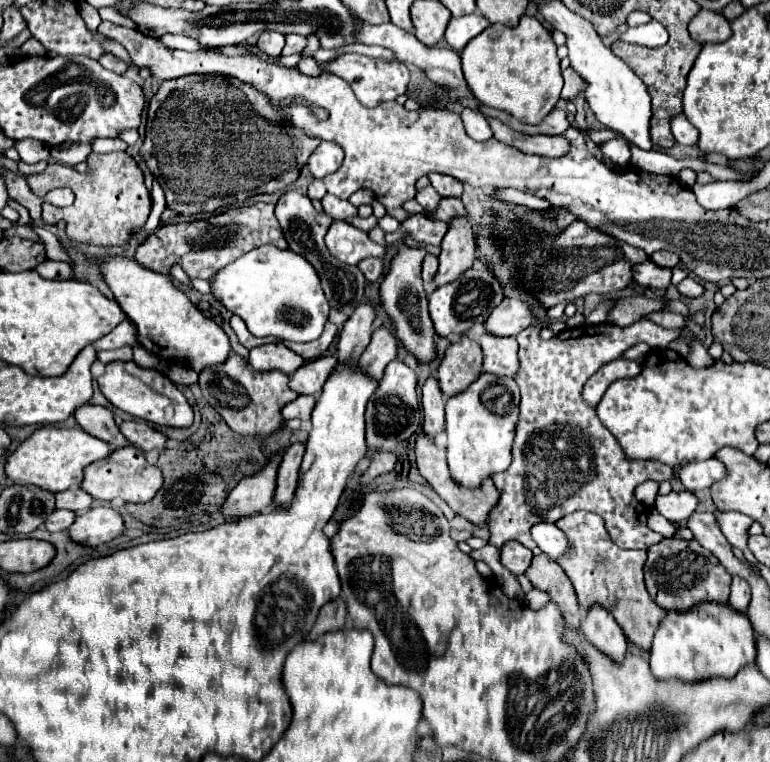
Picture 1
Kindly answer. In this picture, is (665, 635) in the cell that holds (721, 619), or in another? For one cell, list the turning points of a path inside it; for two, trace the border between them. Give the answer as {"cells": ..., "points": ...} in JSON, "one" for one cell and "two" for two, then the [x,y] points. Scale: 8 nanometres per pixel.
{"cells":"one","points":[[727,626],[696,635]]}

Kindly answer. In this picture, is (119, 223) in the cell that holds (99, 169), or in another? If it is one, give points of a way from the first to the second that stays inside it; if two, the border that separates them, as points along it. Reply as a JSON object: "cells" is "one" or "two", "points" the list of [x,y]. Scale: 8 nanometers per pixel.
{"cells":"one","points":[[107,198]]}

